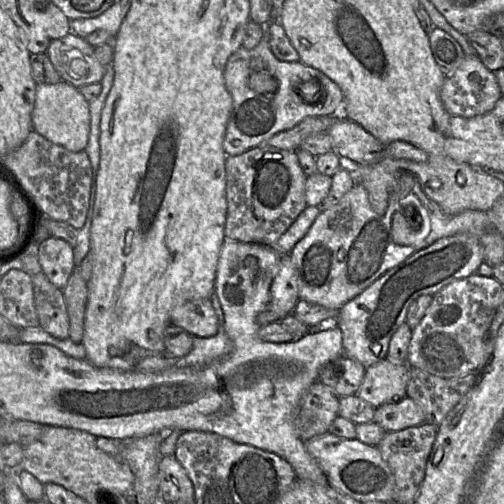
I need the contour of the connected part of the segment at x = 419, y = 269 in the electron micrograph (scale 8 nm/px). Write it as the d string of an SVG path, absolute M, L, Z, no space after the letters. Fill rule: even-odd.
M465 232L440 238L410 255L346 302L338 311L337 326L342 331L344 355L358 361L365 368L386 358L390 340L396 330L406 322L412 302L422 295L433 296L448 284L475 274L483 262L483 251L478 237Z

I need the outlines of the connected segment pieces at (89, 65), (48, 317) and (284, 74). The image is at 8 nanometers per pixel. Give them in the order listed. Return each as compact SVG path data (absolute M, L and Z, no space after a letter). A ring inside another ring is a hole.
M73 32L53 40L46 54L62 80L76 88L101 82L106 71L97 60L94 47Z
M43 272L31 277L39 326L57 339L69 338L70 324L63 290L54 286Z
M266 35L255 48L247 50L241 46L233 52L226 62L223 75L226 89L232 97L232 112L223 140L223 149L227 156L261 146L275 134L293 128L307 117L336 115L344 102L340 87L320 70L301 61L278 60L269 47ZM259 71L268 72L278 82L276 92L261 94L249 87L250 75ZM310 81L317 83L321 92L316 102L311 103L306 102L298 93L299 86Z

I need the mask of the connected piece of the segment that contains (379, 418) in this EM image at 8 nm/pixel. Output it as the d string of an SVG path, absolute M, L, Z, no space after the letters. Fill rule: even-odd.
M409 397L397 403L387 403L375 408L373 421L386 432L395 432L421 425L425 422L422 409Z

